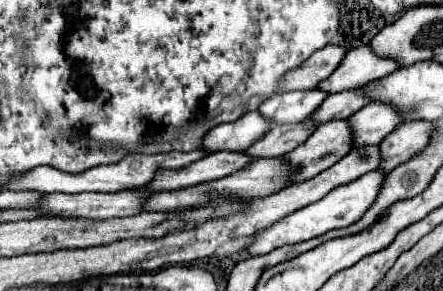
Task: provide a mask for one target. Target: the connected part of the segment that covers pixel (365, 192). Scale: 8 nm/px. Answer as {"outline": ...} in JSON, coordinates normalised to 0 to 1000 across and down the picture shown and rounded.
{"outline":[[[837,588],[828,601],[815,601],[797,629],[783,629],[783,636],[770,636],[770,643],[752,649],[747,663],[738,663],[716,698],[702,698],[702,704],[639,746],[634,759],[625,759],[607,787],[576,808],[571,835],[562,842],[562,869],[567,876],[598,876],[598,869],[612,869],[616,856],[630,856],[630,849],[643,849],[643,842],[666,842],[666,835],[679,835],[679,828],[698,828],[698,821],[720,814],[720,808],[747,794],[747,787],[774,787],[774,780],[788,780],[788,773],[806,766],[824,739],[824,725],[847,698],[851,670],[865,643],[869,601],[874,601],[869,588]]]}

